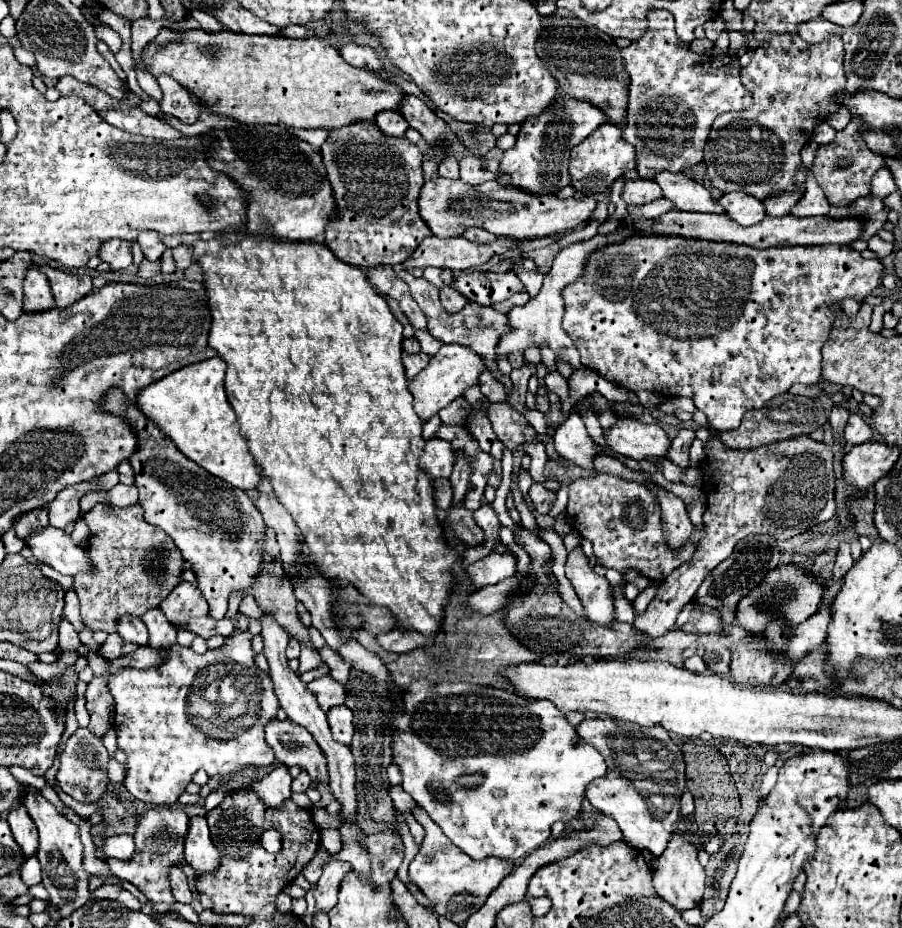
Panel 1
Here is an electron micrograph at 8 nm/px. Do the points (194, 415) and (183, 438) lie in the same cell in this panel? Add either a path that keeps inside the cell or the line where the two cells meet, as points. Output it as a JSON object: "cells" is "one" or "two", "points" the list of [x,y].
{"cells":"one","points":[[186,427]]}

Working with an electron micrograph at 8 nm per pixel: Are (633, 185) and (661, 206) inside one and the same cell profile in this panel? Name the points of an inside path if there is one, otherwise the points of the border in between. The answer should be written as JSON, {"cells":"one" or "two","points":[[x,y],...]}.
{"cells":"two","points":[[628,205],[635,204],[636,206],[641,206],[642,204],[649,204],[650,202],[654,202],[654,200],[663,197]]}

